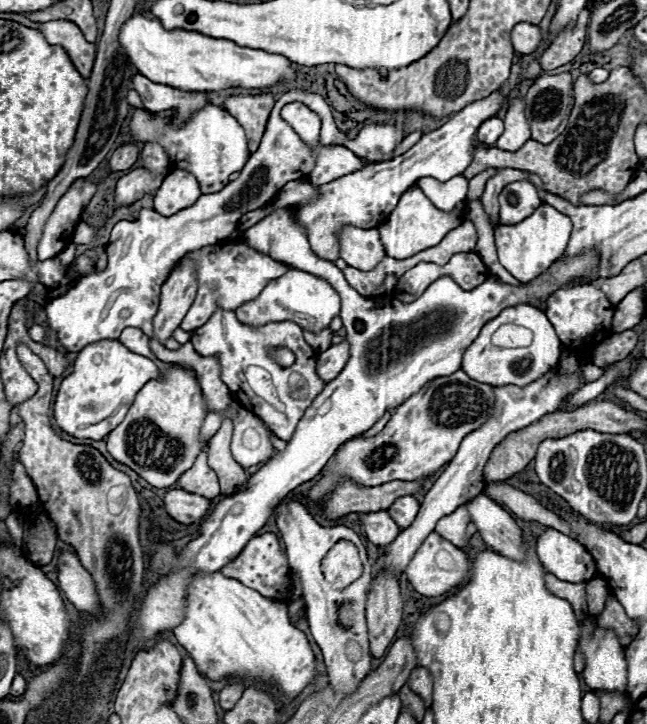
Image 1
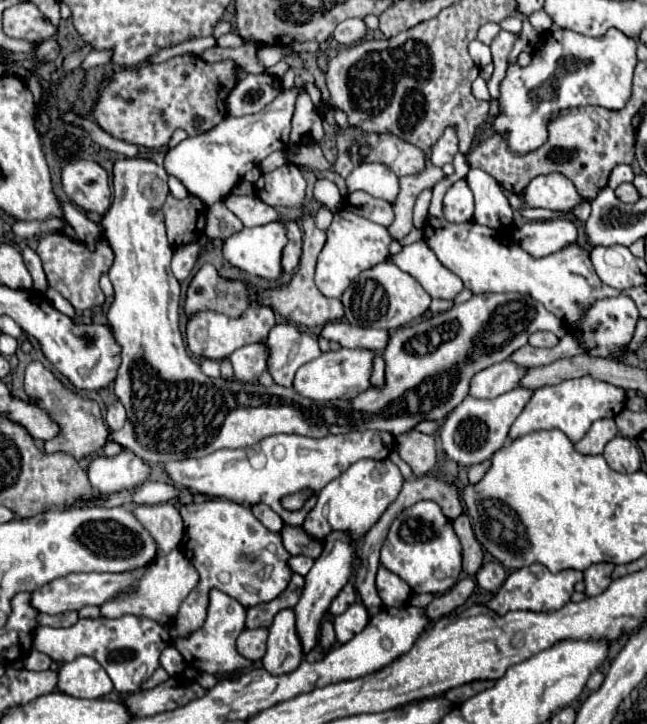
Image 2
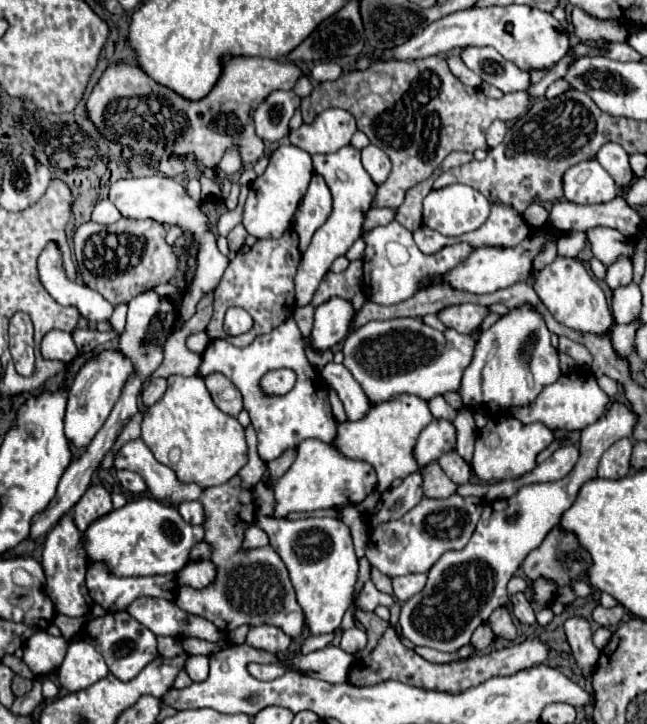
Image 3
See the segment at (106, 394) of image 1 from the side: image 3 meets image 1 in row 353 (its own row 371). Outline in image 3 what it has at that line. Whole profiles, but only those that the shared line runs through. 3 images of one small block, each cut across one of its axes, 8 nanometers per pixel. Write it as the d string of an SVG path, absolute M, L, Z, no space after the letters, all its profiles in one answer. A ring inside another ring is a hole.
M104 350L92 360L88 360L80 370L78 376L70 388L68 396L68 408L66 408L66 418L64 418L64 434L66 438L76 446L76 448L86 448L96 432L102 428L106 418L110 416L120 390L128 376L134 372L132 364L128 358L124 358L116 350Z

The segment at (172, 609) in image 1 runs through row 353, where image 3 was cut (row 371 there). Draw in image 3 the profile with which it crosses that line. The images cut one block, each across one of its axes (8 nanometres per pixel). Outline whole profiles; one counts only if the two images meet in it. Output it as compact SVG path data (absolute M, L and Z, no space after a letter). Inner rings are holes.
M392 318L384 322L368 322L362 328L354 328L344 342L344 366L352 372L354 380L362 386L372 404L380 404L392 400L398 394L414 394L422 400L430 400L434 396L442 396L446 392L458 392L462 374L472 362L476 338L470 334L460 334L456 330L448 330L446 334L426 326L420 318Z

